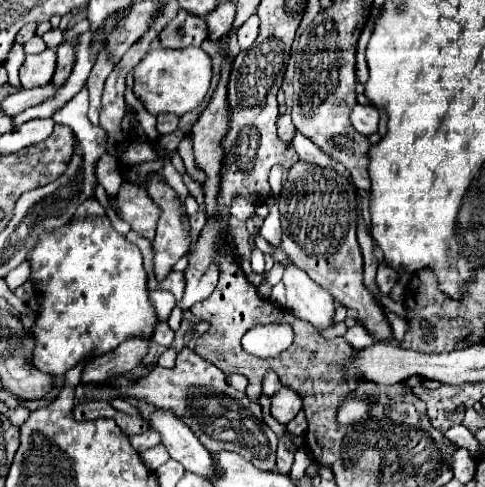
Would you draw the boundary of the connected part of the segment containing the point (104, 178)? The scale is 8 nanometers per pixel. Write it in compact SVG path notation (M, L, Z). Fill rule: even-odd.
M104 154L100 158L96 174L98 174L98 180L104 186L106 194L108 196L116 196L120 186L122 186L122 182L124 182L124 178L122 178L122 174L118 170L118 160L114 156L110 156L110 154Z

